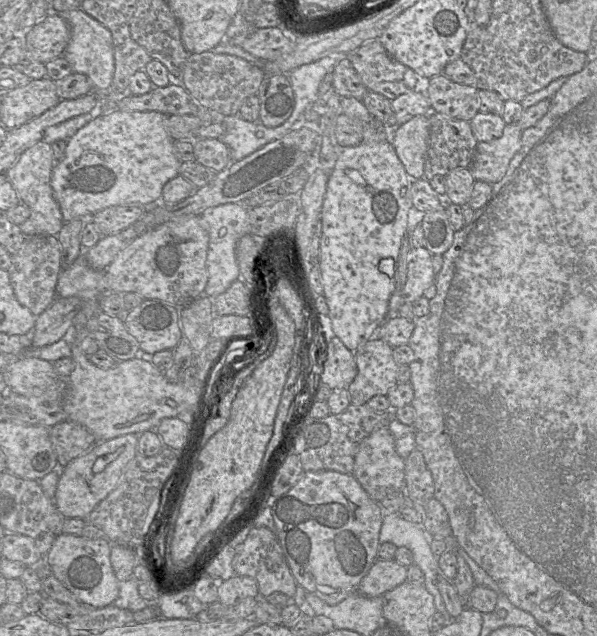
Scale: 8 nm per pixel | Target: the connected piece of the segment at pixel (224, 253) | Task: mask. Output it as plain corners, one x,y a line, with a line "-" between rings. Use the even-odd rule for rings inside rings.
227,203
208,208
200,216
206,222
209,232
209,247
207,252
206,269
208,281
204,294
215,298
225,292
230,285
239,278
240,271
235,255
237,241
246,234
250,234
248,208
242,203

